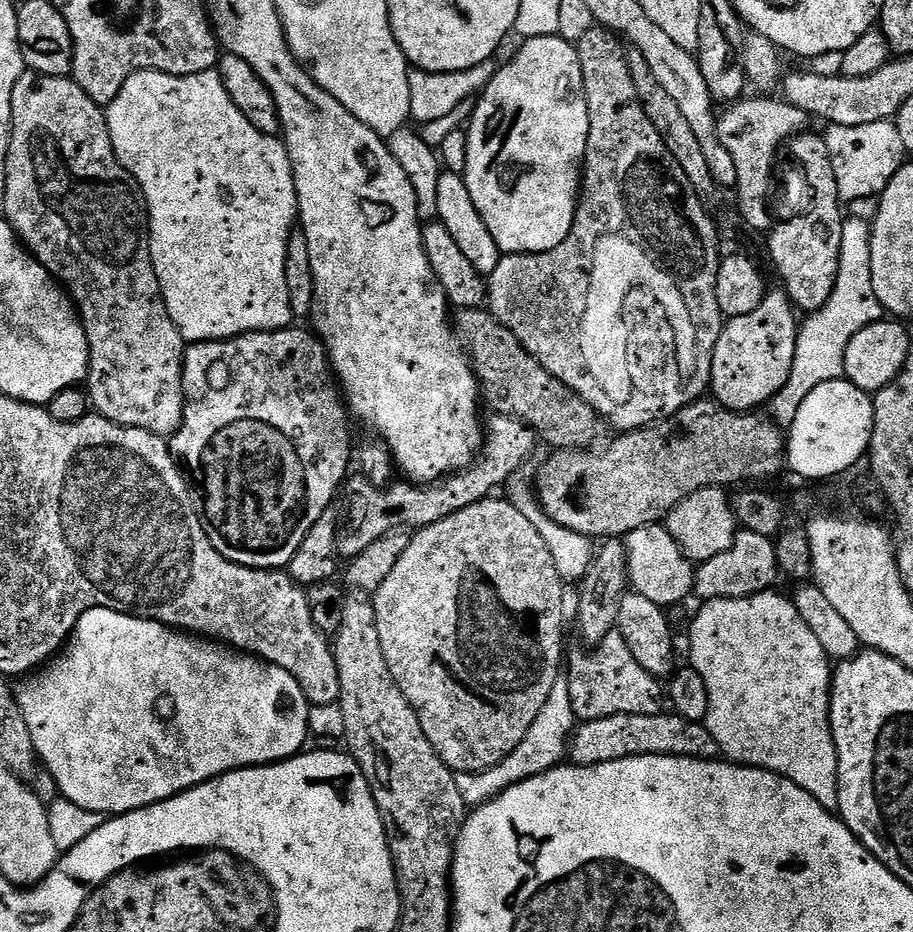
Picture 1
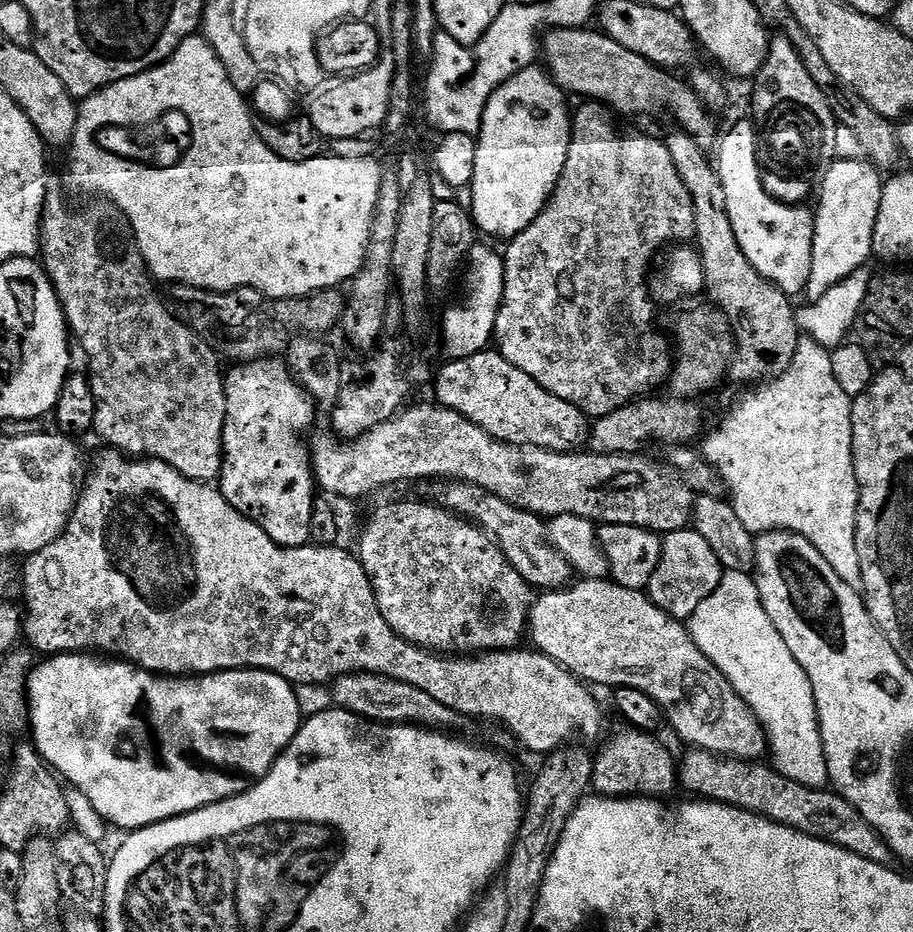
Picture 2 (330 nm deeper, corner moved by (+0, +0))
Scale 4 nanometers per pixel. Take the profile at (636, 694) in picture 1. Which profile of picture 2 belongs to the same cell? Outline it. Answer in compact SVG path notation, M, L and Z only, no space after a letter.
M631 726L621 727L621 732L616 732L612 737L599 745L592 766L592 788L597 796L647 796L649 798L668 798L672 791L678 788L678 760L672 752L653 733L640 732Z

